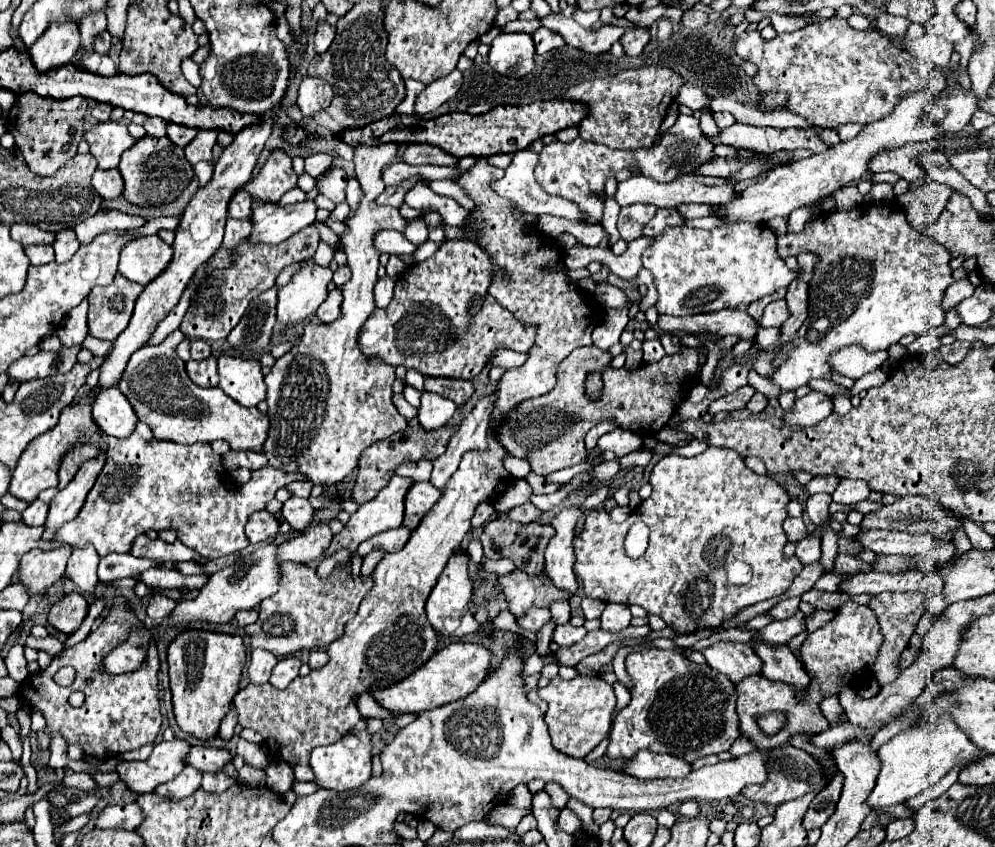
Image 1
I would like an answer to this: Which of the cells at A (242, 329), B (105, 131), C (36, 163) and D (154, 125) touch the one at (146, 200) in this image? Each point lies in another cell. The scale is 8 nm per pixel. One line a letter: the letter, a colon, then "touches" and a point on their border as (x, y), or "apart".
A: apart
B: touches (124, 152)
C: apart
D: touches (155, 137)

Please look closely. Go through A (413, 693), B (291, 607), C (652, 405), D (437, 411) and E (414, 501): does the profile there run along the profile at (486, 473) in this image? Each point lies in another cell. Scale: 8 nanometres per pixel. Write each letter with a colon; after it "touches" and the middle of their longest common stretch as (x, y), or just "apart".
A: touches (405, 677)
B: touches (355, 613)
C: touches (500, 444)
D: apart
E: touches (428, 512)

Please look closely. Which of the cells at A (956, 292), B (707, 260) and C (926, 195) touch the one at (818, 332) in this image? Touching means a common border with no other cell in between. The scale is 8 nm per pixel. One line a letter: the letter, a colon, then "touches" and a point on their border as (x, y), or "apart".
A: touches (944, 296)
B: touches (775, 250)
C: touches (907, 219)

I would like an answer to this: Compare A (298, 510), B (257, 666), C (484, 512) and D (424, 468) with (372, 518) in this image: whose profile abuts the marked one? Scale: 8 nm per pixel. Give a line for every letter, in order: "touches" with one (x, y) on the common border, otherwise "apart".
A: apart
B: apart
C: apart
D: touches (405, 476)

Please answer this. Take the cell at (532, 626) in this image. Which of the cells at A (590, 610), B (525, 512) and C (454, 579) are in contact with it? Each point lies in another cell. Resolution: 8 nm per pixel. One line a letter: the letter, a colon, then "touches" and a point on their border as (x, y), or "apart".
A: apart
B: apart
C: apart

